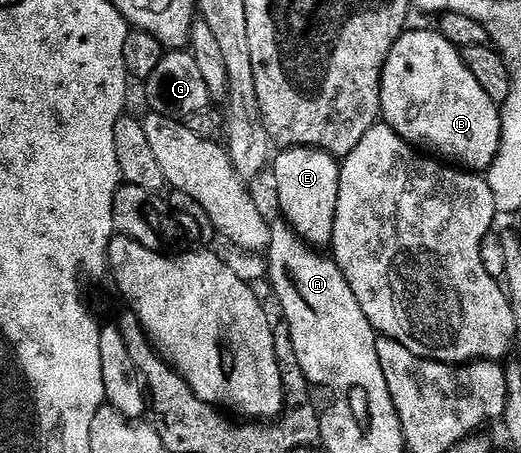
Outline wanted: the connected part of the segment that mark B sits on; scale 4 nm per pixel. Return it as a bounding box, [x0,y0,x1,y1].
[381,29,502,173]

